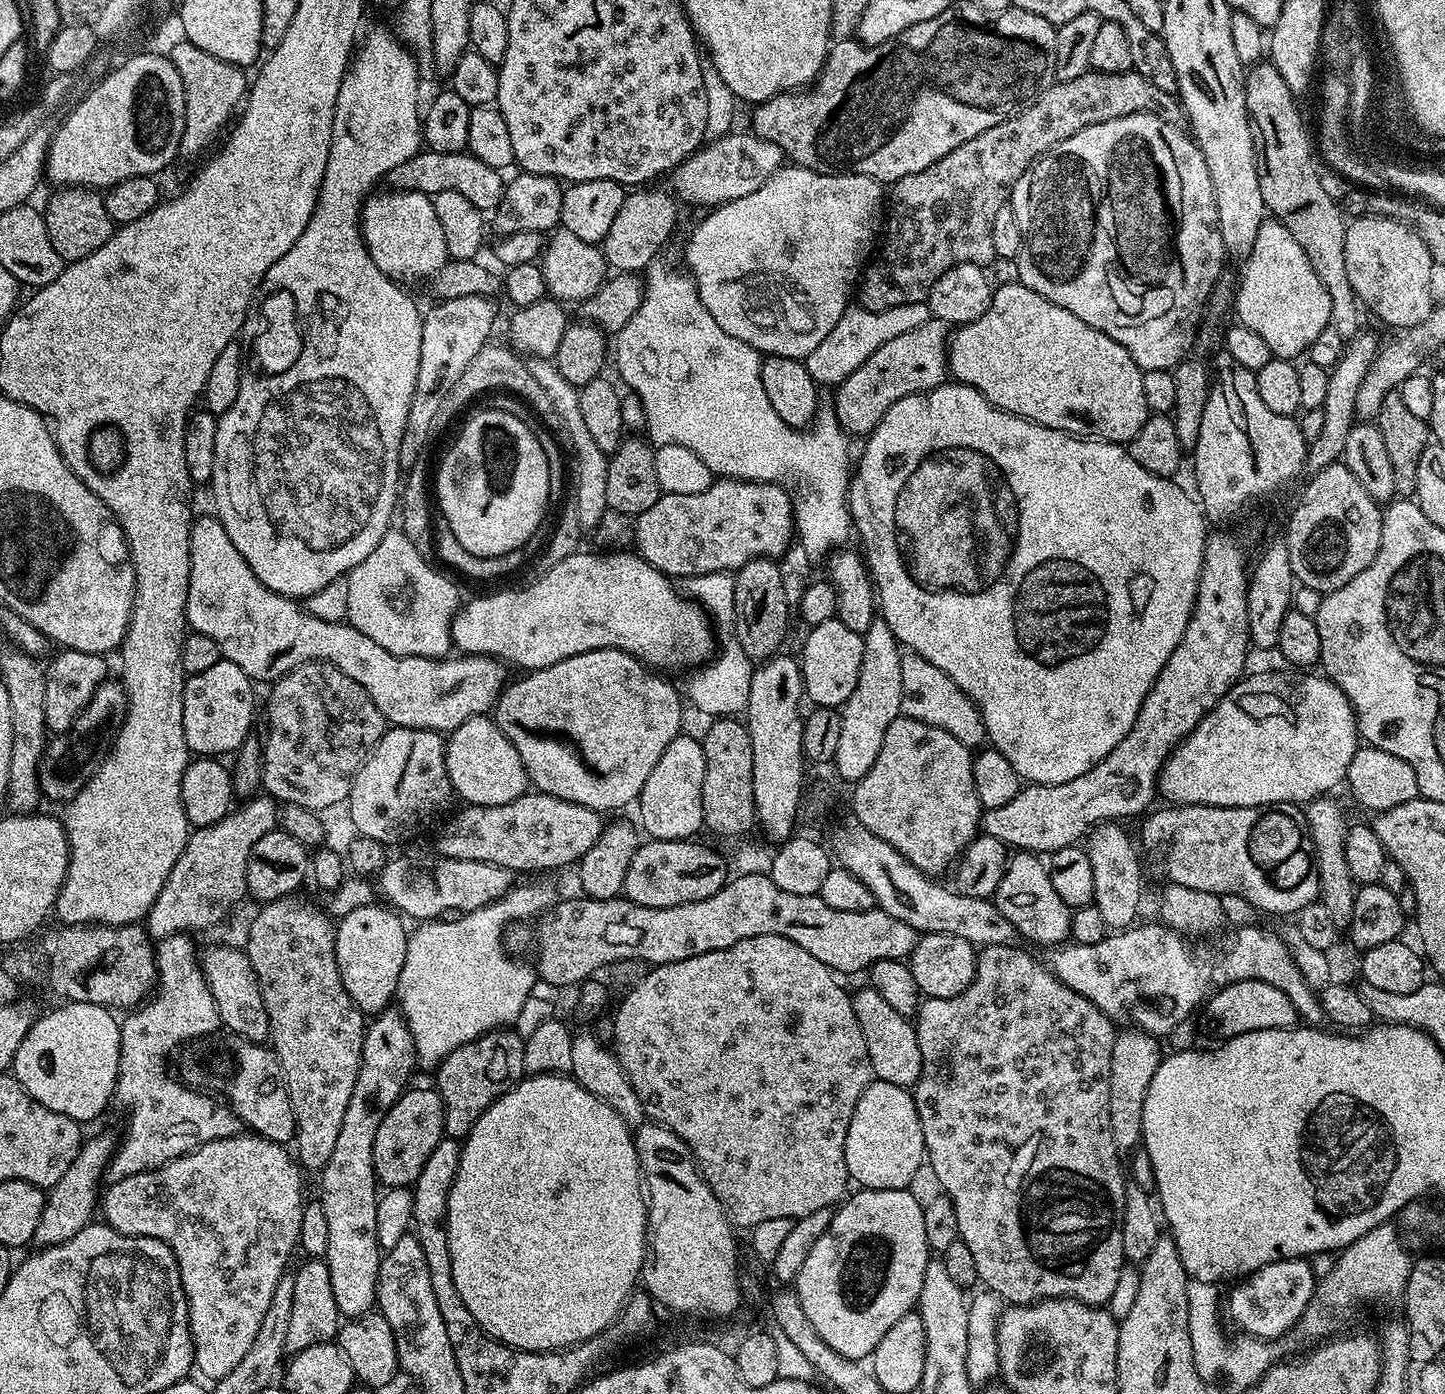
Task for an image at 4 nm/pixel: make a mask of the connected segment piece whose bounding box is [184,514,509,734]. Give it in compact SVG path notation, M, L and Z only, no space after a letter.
M197 515L193 519L190 534L188 601L184 607L187 627L191 631L206 634L206 638L214 638L214 642L218 642L220 647L221 657L234 662L234 666L243 670L252 681L275 682L287 672L294 671L300 664L308 664L311 660L324 660L327 664L342 670L346 678L354 678L354 682L358 682L358 686L362 686L362 690L366 690L366 694L374 698L374 706L378 706L389 725L450 734L462 722L491 713L509 679L509 669L499 659L491 656L396 656L390 650L378 646L374 638L366 638L366 634L362 634L351 624L326 622L310 614L307 607L300 605L299 608L296 604L299 603L293 597L282 596L270 590L256 577L246 560L242 558L242 554L234 550L234 542L230 542L230 536L226 534L215 515Z

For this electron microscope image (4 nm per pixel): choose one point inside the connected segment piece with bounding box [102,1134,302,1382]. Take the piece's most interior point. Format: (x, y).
(216, 1206)

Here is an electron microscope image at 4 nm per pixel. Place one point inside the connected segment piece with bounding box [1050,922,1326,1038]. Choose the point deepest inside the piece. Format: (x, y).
(1147, 970)

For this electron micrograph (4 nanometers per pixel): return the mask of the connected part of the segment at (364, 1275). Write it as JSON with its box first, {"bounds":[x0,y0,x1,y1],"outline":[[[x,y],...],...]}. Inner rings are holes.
{"bounds":[318,1006,418,1318],"outline":[[[389,1006],[375,1013],[373,1020],[376,1021],[367,1025],[364,1034],[360,1073],[350,1106],[346,1106],[346,1118],[342,1118],[342,1130],[338,1130],[334,1151],[318,1176],[318,1199],[322,1210],[326,1210],[326,1223],[330,1229],[326,1257],[330,1290],[334,1292],[334,1302],[344,1318],[362,1316],[376,1303],[382,1249],[376,1237],[378,1181],[372,1161],[374,1134],[382,1118],[386,1118],[390,1106],[394,1106],[394,1102],[409,1087],[412,1067],[415,1069],[418,1064],[416,1047],[399,1007]]]}

